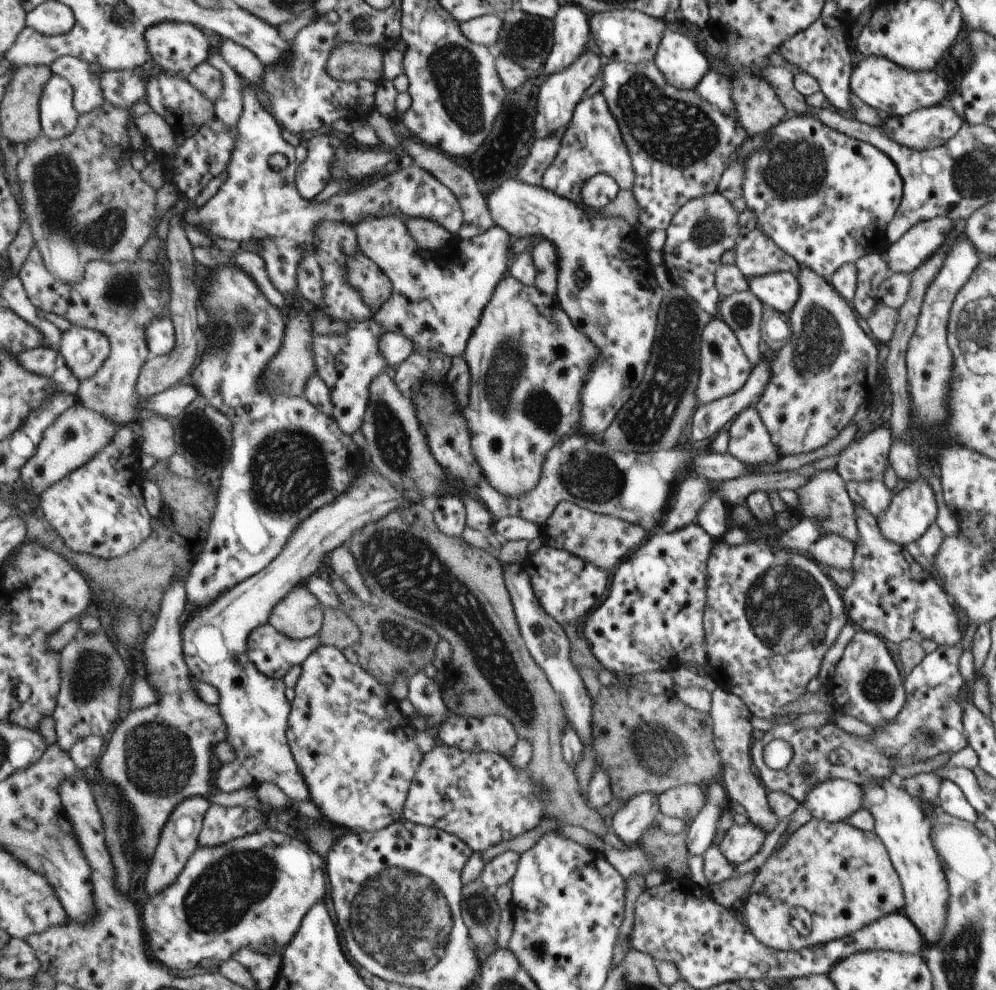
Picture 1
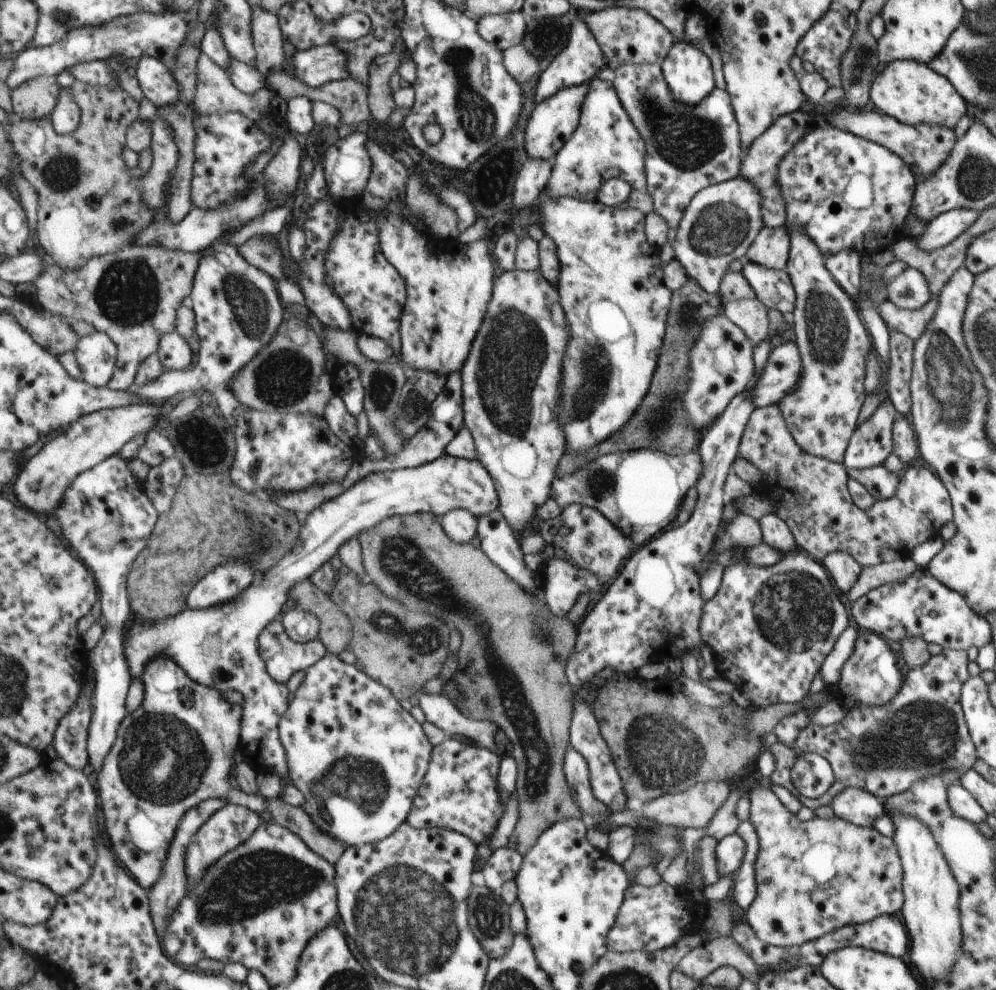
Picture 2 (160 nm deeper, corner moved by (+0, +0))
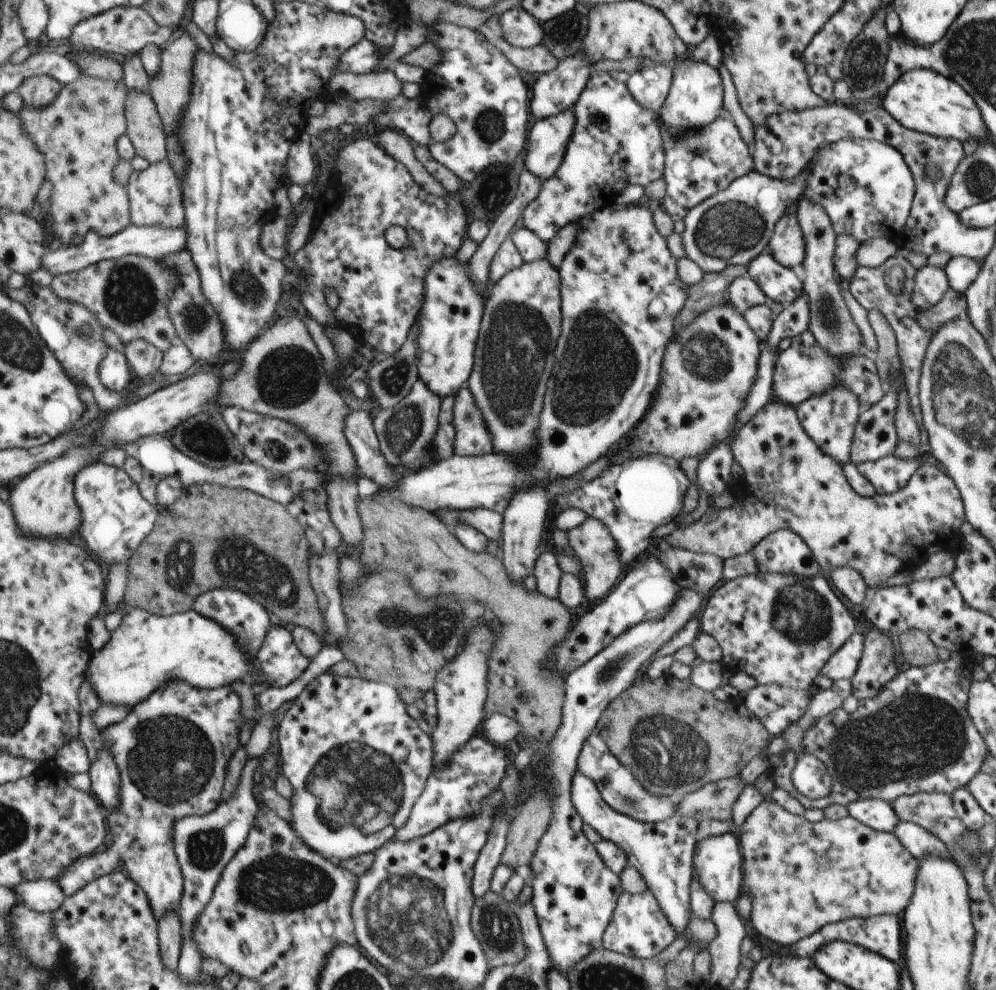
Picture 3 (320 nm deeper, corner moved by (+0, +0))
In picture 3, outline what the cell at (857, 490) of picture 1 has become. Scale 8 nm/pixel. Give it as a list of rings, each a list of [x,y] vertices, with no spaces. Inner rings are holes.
[[[892,453],[856,464],[857,470],[871,483],[878,495],[894,493],[907,484],[911,476],[919,470],[915,459],[902,459]]]

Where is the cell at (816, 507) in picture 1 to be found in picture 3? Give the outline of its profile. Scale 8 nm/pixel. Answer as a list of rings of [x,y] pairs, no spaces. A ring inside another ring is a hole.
[[[771,401],[765,403],[753,416],[740,426],[734,432],[734,437],[730,440],[730,451],[732,452],[732,457],[743,470],[742,477],[735,485],[731,486],[730,492],[734,497],[735,502],[728,508],[722,509],[711,509],[707,510],[705,513],[695,522],[685,526],[684,528],[675,528],[673,532],[669,532],[665,536],[665,540],[661,540],[663,546],[669,544],[669,547],[679,547],[694,553],[699,554],[711,554],[725,561],[728,558],[742,555],[743,553],[749,553],[763,537],[767,537],[771,533],[774,533],[779,529],[787,529],[794,531],[799,538],[803,539],[803,542],[810,548],[815,560],[817,560],[818,566],[827,568],[827,570],[837,569],[839,567],[847,567],[851,570],[858,571],[862,575],[862,579],[869,588],[883,588],[883,584],[891,579],[896,573],[903,570],[907,571],[909,569],[914,569],[920,564],[919,558],[923,560],[925,554],[929,556],[933,552],[939,551],[955,551],[959,544],[959,527],[964,521],[964,506],[962,499],[960,498],[960,492],[955,482],[948,474],[943,474],[935,464],[922,464],[919,470],[915,472],[907,481],[907,484],[903,486],[902,489],[896,490],[894,493],[889,493],[886,495],[878,495],[874,493],[873,496],[864,497],[850,486],[849,480],[845,478],[843,474],[841,464],[837,462],[834,458],[829,455],[823,454],[823,451],[812,441],[812,438],[806,434],[803,426],[800,425],[799,418],[794,410],[794,407],[787,405],[786,403],[781,403],[779,401]]]

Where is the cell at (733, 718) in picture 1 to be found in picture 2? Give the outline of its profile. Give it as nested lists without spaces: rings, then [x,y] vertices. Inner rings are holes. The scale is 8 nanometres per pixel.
[[[749,782],[745,790],[749,791],[748,804],[748,819],[753,825],[755,834],[757,836],[758,850],[754,862],[754,881],[756,884],[756,895],[751,901],[749,908],[745,910],[745,920],[751,925],[751,930],[762,939],[763,943],[773,947],[788,947],[791,945],[802,945],[804,942],[817,940],[824,934],[830,933],[832,930],[837,930],[845,925],[856,925],[870,921],[872,918],[886,915],[900,913],[904,902],[904,894],[902,890],[902,864],[900,858],[890,838],[881,834],[875,827],[862,827],[854,825],[845,819],[839,817],[831,817],[822,819],[814,817],[808,821],[801,821],[791,814],[785,806],[776,799],[773,791],[769,788],[756,786],[755,782]]]

